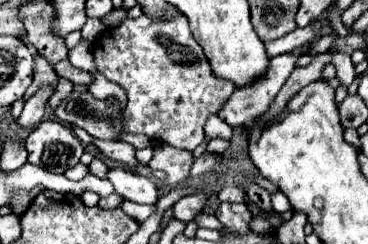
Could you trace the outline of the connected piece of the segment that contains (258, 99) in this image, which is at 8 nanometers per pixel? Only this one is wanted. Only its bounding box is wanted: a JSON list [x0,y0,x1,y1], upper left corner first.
[218,35,322,127]

